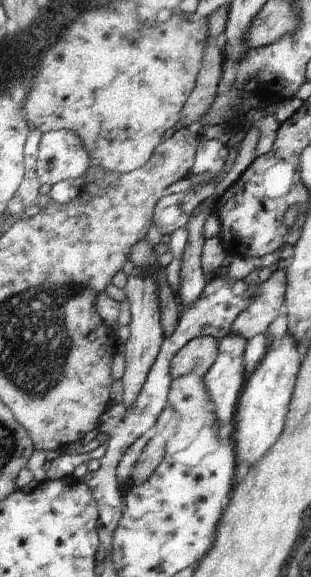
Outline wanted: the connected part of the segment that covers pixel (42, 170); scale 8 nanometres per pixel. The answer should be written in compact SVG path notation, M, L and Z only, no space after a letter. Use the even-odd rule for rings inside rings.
M62 129L43 133L37 167L42 183L56 185L59 181L84 177L90 167L92 167L90 154L75 131Z

